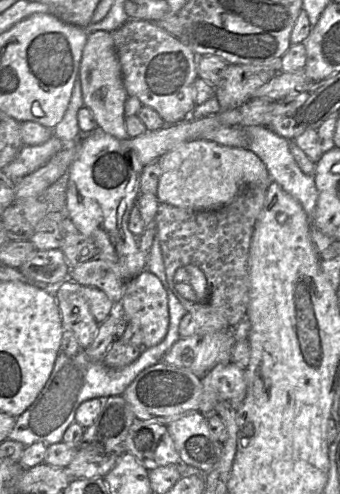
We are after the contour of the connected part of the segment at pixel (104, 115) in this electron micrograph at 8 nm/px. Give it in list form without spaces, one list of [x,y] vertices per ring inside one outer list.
[[[98,30],[88,35],[82,52],[78,80],[81,83],[84,106],[93,114],[98,129],[117,139],[128,138],[124,124],[124,104],[128,94],[110,32]]]

